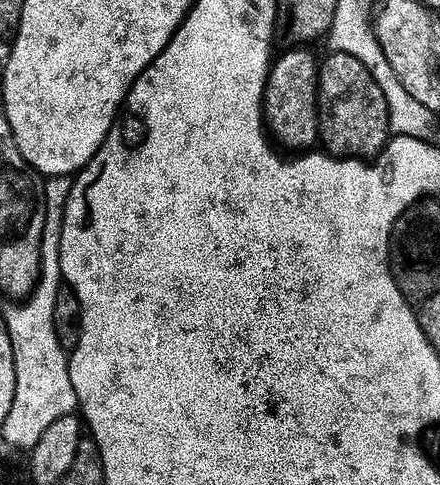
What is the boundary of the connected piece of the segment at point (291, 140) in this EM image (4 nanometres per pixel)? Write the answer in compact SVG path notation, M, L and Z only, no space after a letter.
M298 45L273 60L262 102L265 126L279 148L291 147L294 153L310 149L320 139L320 96L318 94L319 56Z

